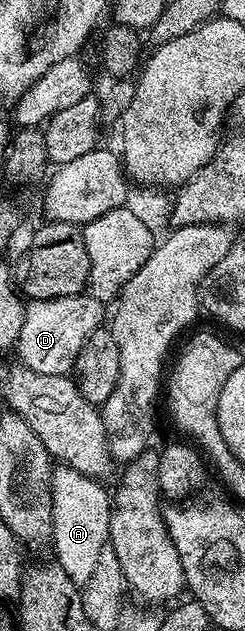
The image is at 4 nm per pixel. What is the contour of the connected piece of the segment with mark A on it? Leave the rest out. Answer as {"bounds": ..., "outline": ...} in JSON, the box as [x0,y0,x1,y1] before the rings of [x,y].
{"bounds":[52,465,112,585],"outline":[[[65,465],[54,468],[52,477],[52,540],[53,558],[58,567],[72,577],[79,585],[92,577],[96,569],[96,560],[100,557],[100,549],[108,545],[109,515],[112,506],[112,495],[102,488],[97,479],[88,477],[76,469]]]}

